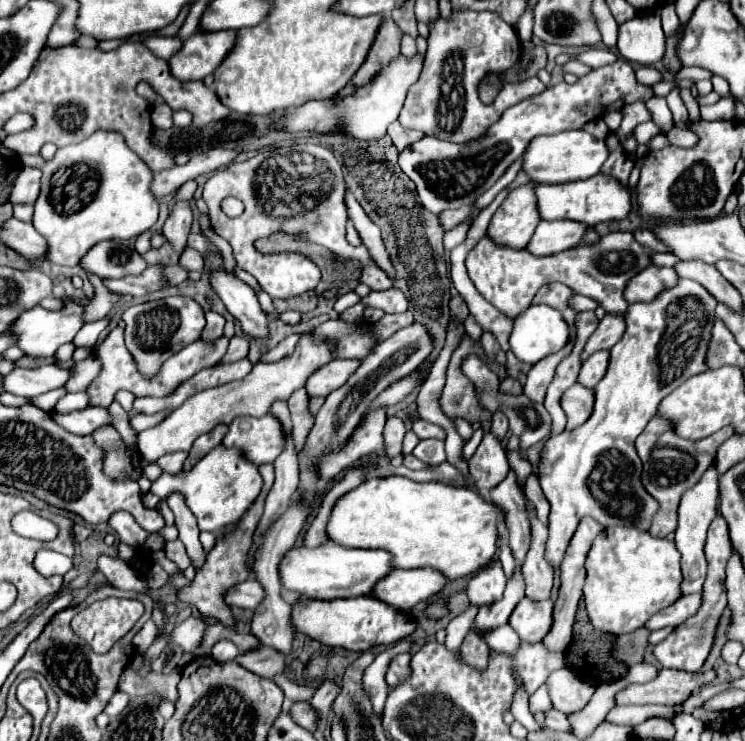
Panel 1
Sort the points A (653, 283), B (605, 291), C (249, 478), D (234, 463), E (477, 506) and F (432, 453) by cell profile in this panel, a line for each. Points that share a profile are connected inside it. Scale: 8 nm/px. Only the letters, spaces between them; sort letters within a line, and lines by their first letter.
A
B
C D
E
F

